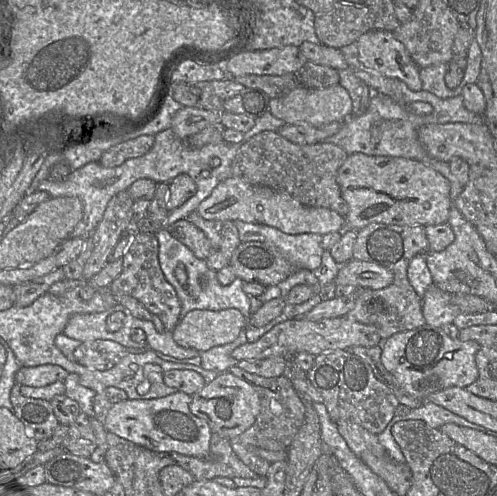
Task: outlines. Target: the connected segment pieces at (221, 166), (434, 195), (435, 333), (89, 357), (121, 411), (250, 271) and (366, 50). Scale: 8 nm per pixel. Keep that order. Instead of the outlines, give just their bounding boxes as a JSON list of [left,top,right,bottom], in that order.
[[37,128,240,238],[337,153,450,231],[381,324,480,401],[74,340,128,371],[103,392,212,457],[229,242,296,287],[358,30,422,90]]

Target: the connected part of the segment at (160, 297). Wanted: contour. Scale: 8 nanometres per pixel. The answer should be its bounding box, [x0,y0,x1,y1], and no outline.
[109,233,181,332]

